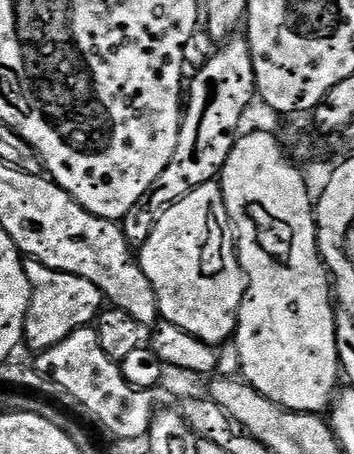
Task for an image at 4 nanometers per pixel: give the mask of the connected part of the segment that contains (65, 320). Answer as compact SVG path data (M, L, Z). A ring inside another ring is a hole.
M25 259L24 269L32 287L30 306L24 319L24 340L33 348L33 353L44 352L74 330L89 327L100 315L105 298L94 282L86 282L86 278L48 268L37 260Z

